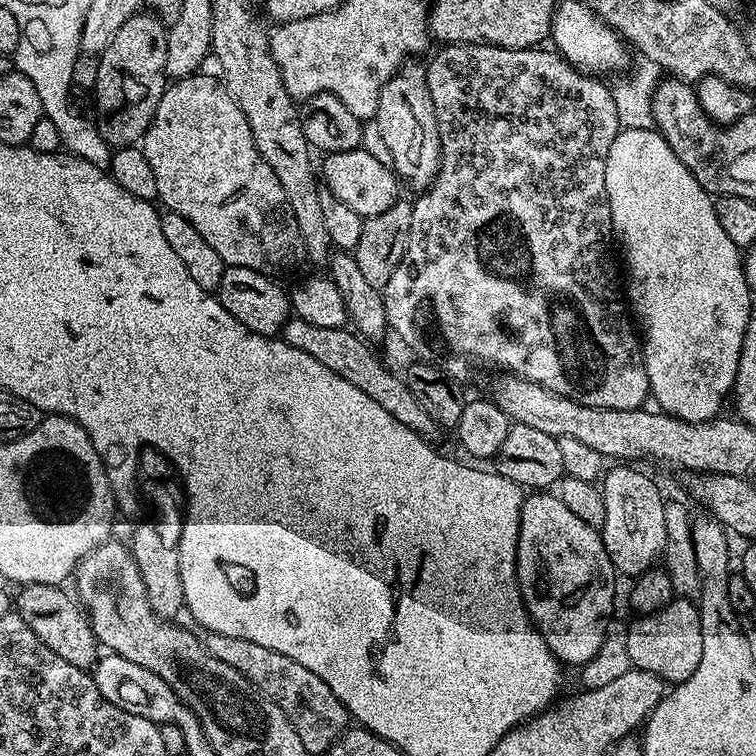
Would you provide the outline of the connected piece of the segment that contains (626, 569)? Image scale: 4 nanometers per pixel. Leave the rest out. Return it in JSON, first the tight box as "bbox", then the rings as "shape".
{"bbox":[602,466,666,578],"shape":[[[612,466],[602,477],[606,502],[606,522],[602,537],[606,554],[621,577],[635,578],[653,567],[663,557],[666,546],[666,519],[663,513],[665,497],[660,488],[636,466]]]}

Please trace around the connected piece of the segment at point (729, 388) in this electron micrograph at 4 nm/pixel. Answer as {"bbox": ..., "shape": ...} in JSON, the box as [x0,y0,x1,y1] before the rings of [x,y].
{"bbox":[606,128,754,424],"shape":[[[621,128],[620,133],[616,135],[610,146],[610,154],[606,158],[606,194],[610,202],[612,231],[619,247],[620,244],[624,247],[622,264],[623,267],[624,264],[628,267],[626,300],[630,305],[631,315],[638,325],[639,335],[642,337],[644,365],[648,375],[648,390],[651,399],[659,402],[660,411],[667,412],[669,416],[676,416],[677,419],[684,420],[688,424],[707,424],[708,421],[717,419],[721,415],[720,407],[723,406],[724,399],[727,396],[729,399],[730,393],[735,389],[738,358],[742,354],[742,342],[746,334],[750,310],[754,307],[754,293],[748,289],[741,249],[737,248],[734,242],[730,242],[726,230],[722,230],[713,197],[698,182],[698,178],[694,178],[694,174],[690,174],[690,170],[686,170],[686,166],[678,162],[678,154],[674,154],[674,150],[670,150],[664,137],[652,128],[646,130]]]}

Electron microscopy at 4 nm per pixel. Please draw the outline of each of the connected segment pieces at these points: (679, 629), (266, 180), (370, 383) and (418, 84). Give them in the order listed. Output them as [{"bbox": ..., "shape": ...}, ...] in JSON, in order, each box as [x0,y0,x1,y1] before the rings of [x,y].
[{"bbox":[623,599,702,686],"shape":[[[673,599],[662,610],[649,616],[637,615],[635,619],[623,637],[631,667],[656,674],[672,686],[688,680],[690,674],[698,670],[698,662],[702,659],[702,622],[699,607],[691,599]]]},{"bbox":[142,75,306,274],"shape":[[[204,75],[187,76],[169,83],[158,102],[152,125],[144,131],[142,147],[146,162],[150,162],[154,182],[158,182],[156,200],[161,205],[164,203],[167,211],[182,214],[182,218],[210,242],[225,265],[265,274],[276,274],[279,268],[292,268],[300,259],[305,259],[306,253],[294,210],[290,210],[290,202],[286,202],[286,190],[282,190],[282,182],[278,182],[266,158],[258,154],[254,134],[250,134],[250,122],[246,122],[246,114],[242,114],[238,102],[234,102],[215,75]]]},{"bbox":[282,318,438,438],"shape":[[[290,318],[284,323],[282,338],[287,344],[294,346],[294,350],[302,350],[310,354],[310,358],[322,362],[326,370],[334,370],[338,378],[346,378],[350,386],[358,386],[362,394],[374,398],[374,402],[378,402],[378,406],[382,406],[382,410],[387,410],[392,417],[398,418],[402,426],[410,426],[410,430],[414,430],[419,436],[425,438],[432,438],[432,435],[438,432],[435,420],[422,410],[422,406],[418,404],[417,398],[411,393],[407,383],[401,377],[399,380],[394,373],[383,368],[375,354],[368,349],[371,347],[355,331],[347,327],[314,326],[302,319]]]},{"bbox":[374,62,440,190],"shape":[[[420,62],[405,63],[392,75],[390,82],[386,82],[386,86],[382,86],[382,94],[378,98],[378,110],[374,119],[378,122],[378,127],[382,130],[382,138],[390,150],[391,167],[397,177],[407,187],[409,184],[410,187],[416,188],[415,190],[426,190],[432,185],[440,169],[440,135],[436,125],[434,102],[430,98],[428,73],[423,63],[416,63]]]}]

